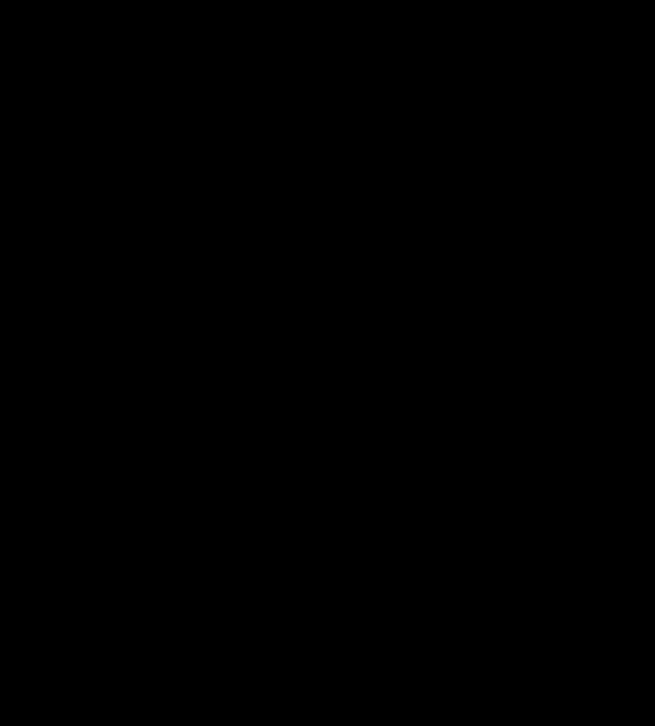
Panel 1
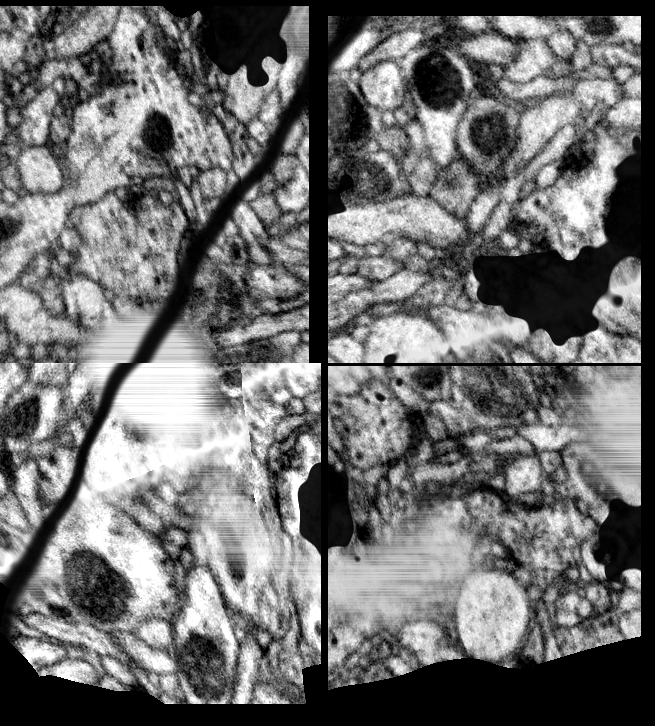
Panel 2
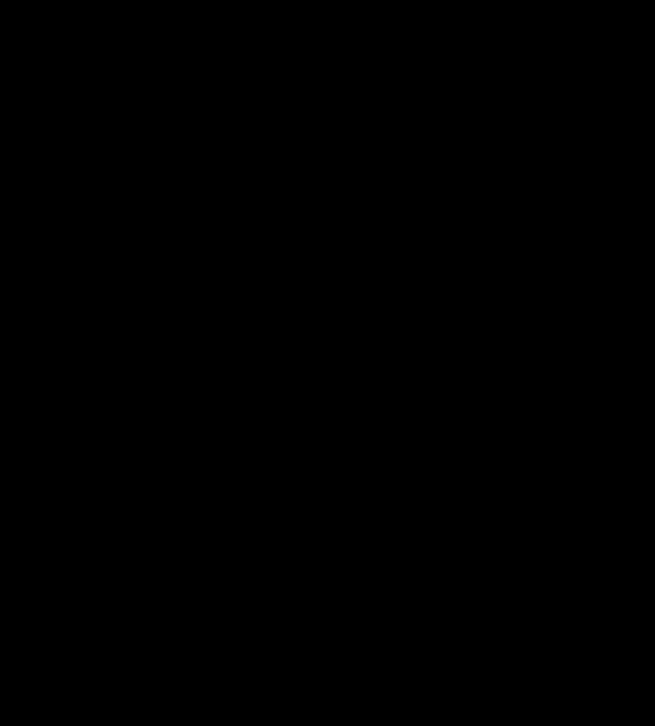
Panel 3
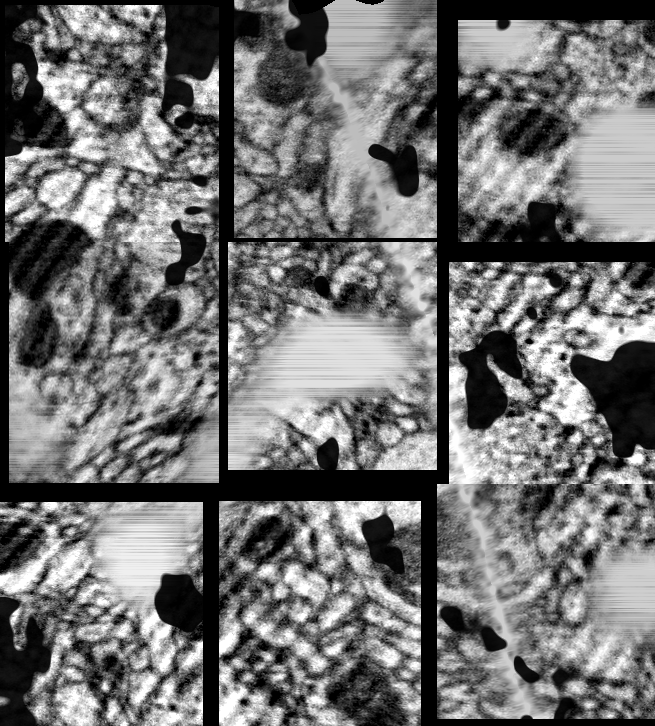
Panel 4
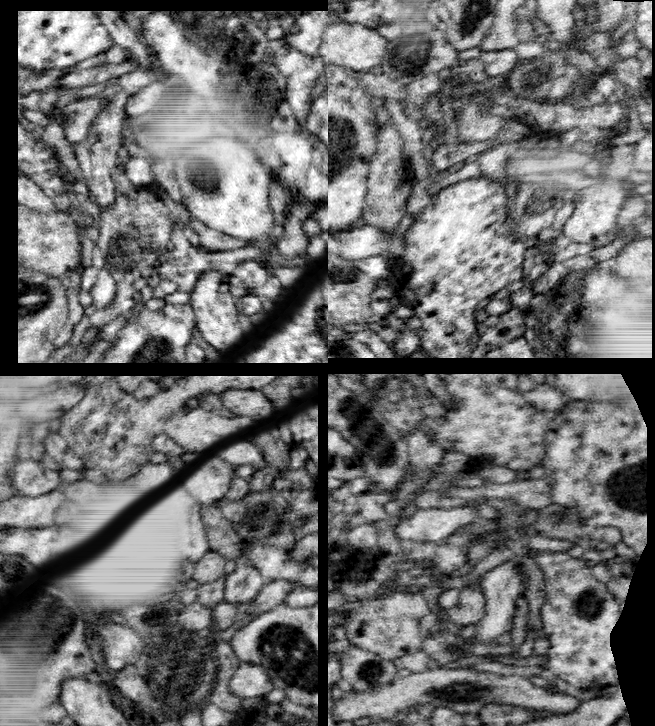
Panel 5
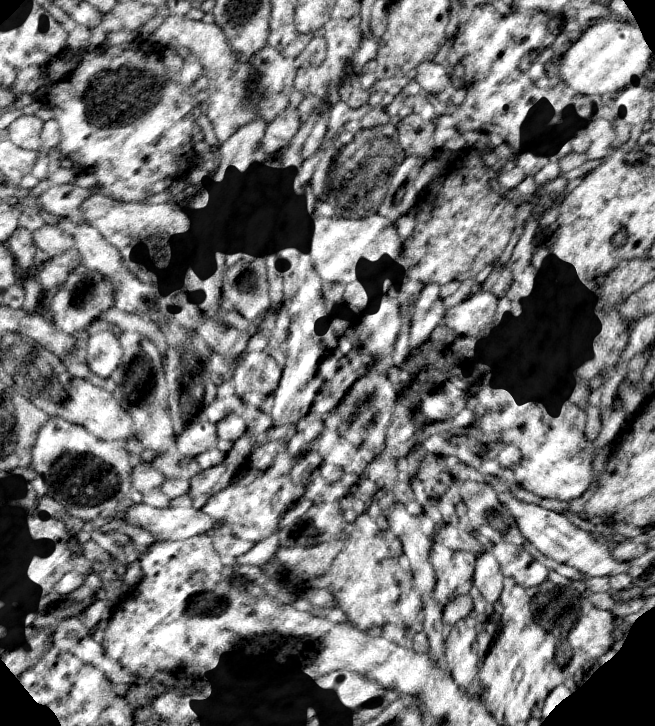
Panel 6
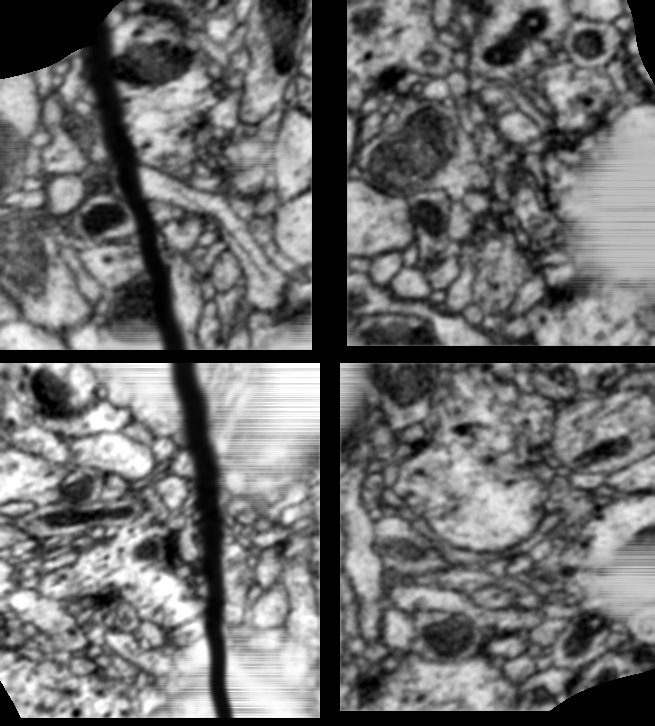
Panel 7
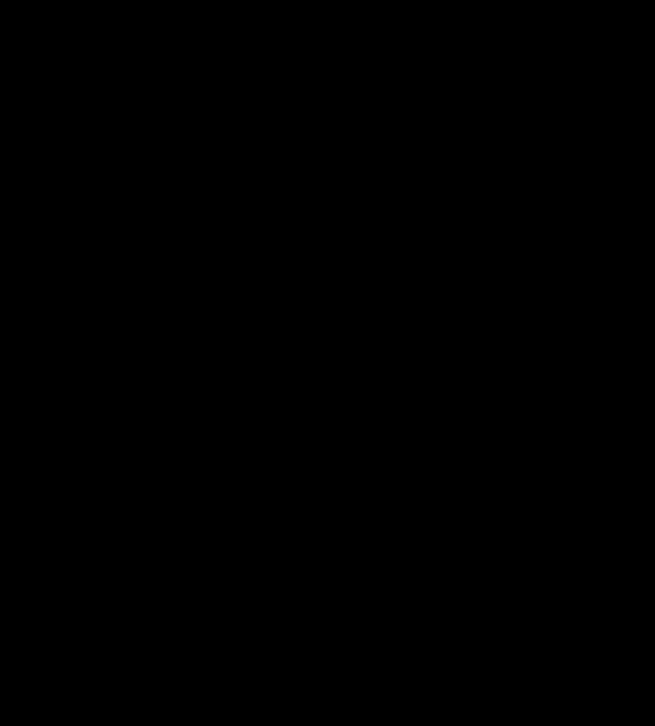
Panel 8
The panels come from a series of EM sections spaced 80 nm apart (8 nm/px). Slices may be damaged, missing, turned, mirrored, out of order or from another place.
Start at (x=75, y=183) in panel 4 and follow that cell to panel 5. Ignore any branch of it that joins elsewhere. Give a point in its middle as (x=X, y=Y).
(x=431, y=526)

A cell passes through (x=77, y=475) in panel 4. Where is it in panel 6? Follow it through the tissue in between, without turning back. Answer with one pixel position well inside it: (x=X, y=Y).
(x=146, y=478)

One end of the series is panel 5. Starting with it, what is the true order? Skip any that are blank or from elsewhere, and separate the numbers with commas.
5, 7, 2, 6, 4

